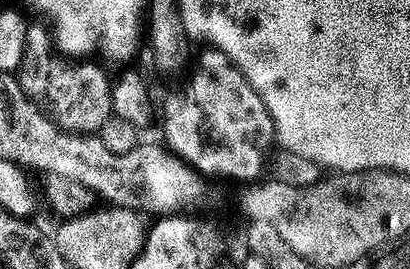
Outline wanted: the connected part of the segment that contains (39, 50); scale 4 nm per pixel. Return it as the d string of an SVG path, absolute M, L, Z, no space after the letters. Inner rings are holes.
M27 26L22 62L18 64L16 70L16 78L22 87L22 92L33 101L43 99L50 106L48 111L53 122L62 131L67 133L101 132L102 126L112 118L111 80L106 80L105 73L90 64L90 61L63 61L57 54L50 55L50 51L52 52L52 39L47 28Z

